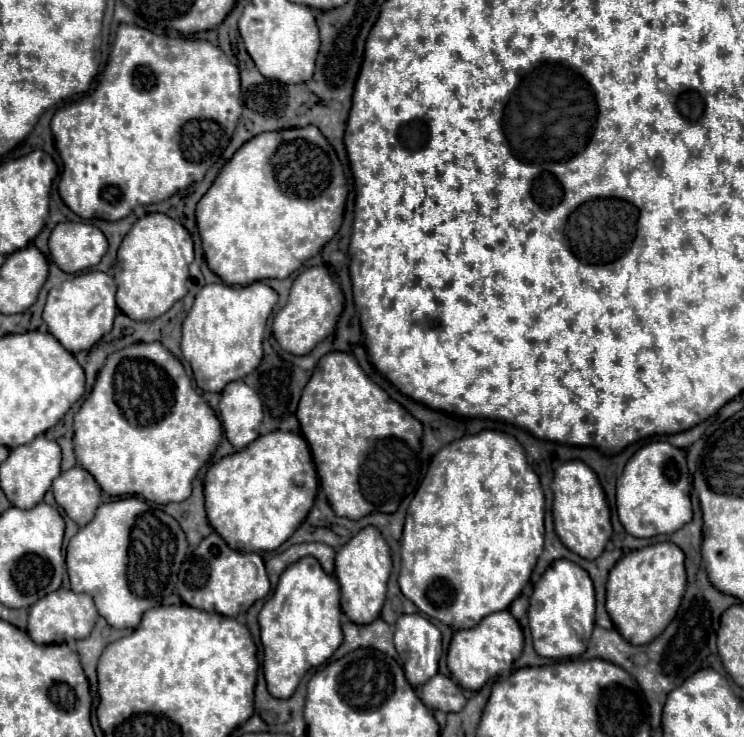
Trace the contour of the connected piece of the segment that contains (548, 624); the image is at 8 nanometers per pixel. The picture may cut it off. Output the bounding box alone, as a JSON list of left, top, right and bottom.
[530,560,594,658]

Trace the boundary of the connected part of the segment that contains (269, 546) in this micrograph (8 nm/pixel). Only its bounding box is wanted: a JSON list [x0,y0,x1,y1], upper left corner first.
[204,430,318,552]

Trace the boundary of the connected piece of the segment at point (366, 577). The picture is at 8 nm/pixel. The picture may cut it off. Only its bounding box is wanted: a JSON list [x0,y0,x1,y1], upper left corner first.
[336,526,392,624]

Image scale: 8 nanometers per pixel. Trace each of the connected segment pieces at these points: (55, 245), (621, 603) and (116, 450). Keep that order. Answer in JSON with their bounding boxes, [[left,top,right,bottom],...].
[[50,222,106,274],[606,542,686,644],[73,342,222,504]]

